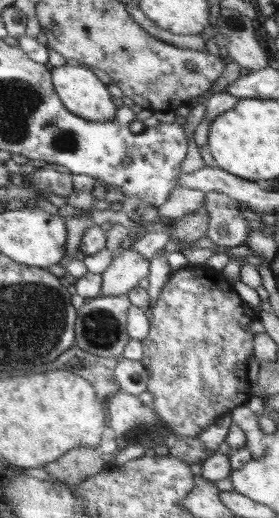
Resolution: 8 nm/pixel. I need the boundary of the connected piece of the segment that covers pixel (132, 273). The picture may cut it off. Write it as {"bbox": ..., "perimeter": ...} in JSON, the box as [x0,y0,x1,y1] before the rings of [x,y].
{"bbox":[101,248,150,296],"perimeter":[[[129,248],[116,252],[111,265],[102,275],[101,296],[125,295],[139,286],[139,281],[150,275],[150,261]]]}

